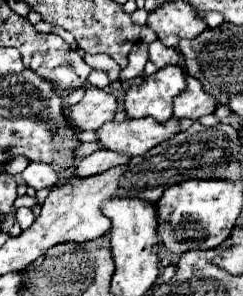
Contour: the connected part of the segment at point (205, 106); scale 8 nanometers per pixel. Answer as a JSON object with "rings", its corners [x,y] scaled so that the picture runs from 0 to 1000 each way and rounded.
{"rings":[[[765,257],[765,277],[765,304],[716,331],[716,392],[815,405],[823,392],[872,385],[889,372],[889,338],[831,304],[831,284],[807,264]]]}

